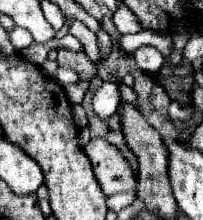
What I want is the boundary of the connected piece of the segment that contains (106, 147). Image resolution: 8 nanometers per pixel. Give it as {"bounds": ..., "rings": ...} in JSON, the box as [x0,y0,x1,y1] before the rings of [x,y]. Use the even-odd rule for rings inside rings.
{"bounds":[84,138,136,196],"rings":[[[104,138],[90,140],[84,152],[90,158],[96,180],[100,182],[106,196],[136,190],[136,178],[130,170],[130,164],[122,158],[120,150],[116,150]]]}

